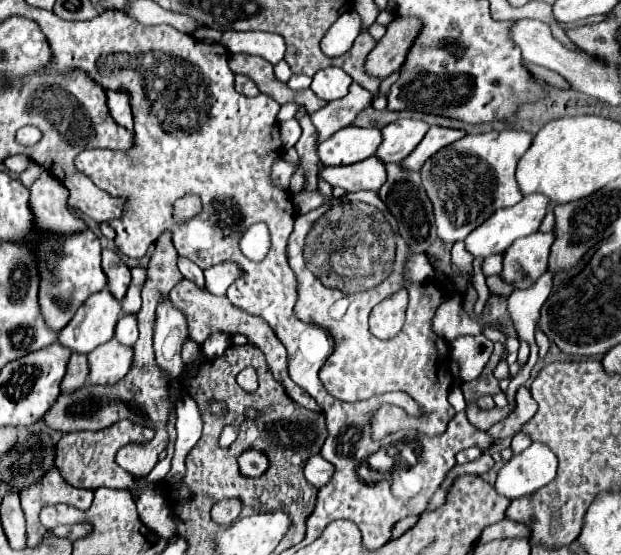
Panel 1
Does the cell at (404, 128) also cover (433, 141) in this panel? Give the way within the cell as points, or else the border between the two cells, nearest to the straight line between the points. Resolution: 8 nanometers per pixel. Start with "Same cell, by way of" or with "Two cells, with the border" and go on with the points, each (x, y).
Two cells, with the border (400, 164), (423, 140), (430, 126)

